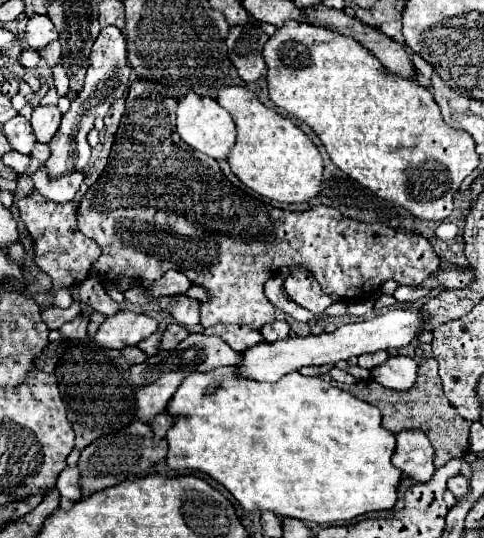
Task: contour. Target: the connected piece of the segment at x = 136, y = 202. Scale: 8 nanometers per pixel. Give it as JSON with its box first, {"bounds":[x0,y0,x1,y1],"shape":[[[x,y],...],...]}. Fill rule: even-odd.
{"bounds":[77,80,439,330],"shape":[[[135,80],[129,88],[125,114],[115,134],[109,162],[97,178],[95,188],[87,190],[85,200],[77,208],[79,230],[103,250],[91,268],[101,282],[119,278],[159,280],[169,268],[179,268],[193,284],[203,286],[211,294],[211,302],[201,304],[201,324],[205,328],[215,324],[247,324],[259,330],[259,326],[275,320],[275,306],[263,294],[263,284],[283,266],[307,266],[325,294],[343,300],[373,298],[387,280],[403,286],[419,286],[439,268],[439,256],[419,234],[391,230],[383,224],[357,222],[327,206],[287,212],[245,194],[223,176],[215,158],[191,150],[191,146],[177,138],[175,110],[177,100],[167,96],[159,82]]]}

